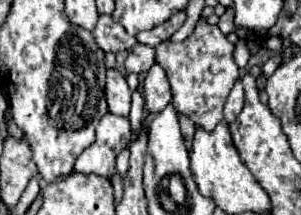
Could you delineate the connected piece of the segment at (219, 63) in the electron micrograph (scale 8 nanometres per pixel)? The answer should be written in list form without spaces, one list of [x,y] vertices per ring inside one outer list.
[[[204,18],[198,20],[196,30],[184,42],[162,42],[156,46],[156,62],[162,64],[172,86],[172,104],[176,112],[186,114],[196,126],[214,130],[224,122],[222,108],[234,82],[238,80],[238,66],[232,58],[234,44],[226,40],[218,26],[210,26]]]

